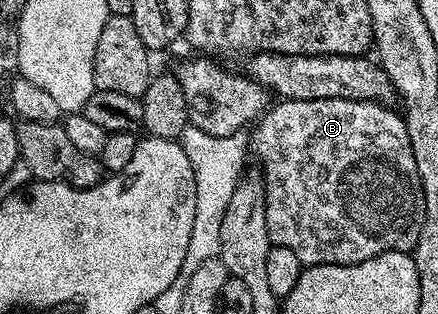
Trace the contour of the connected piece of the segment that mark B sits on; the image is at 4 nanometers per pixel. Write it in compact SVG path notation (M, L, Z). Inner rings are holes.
M287 99L274 102L252 131L251 151L261 162L272 246L295 249L303 265L351 265L379 253L413 251L422 223L421 183L405 123L393 107L346 99Z

